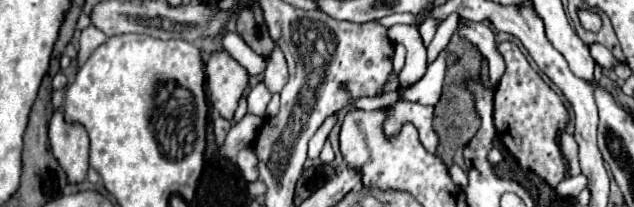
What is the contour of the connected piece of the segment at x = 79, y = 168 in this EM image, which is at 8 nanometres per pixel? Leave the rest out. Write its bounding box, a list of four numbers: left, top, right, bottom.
[50,109,88,183]

